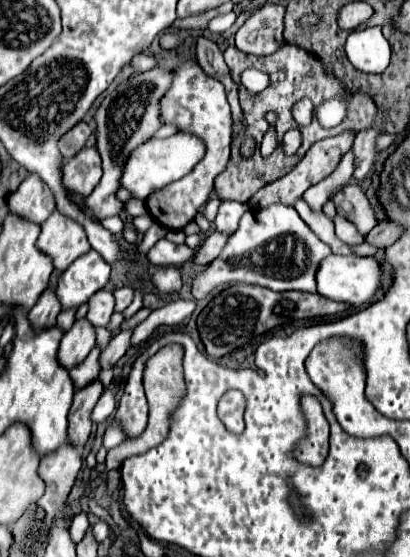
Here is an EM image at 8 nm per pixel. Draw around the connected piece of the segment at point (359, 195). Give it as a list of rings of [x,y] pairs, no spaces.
[[[351,183],[343,189],[339,189],[333,195],[337,213],[353,221],[359,229],[359,233],[367,235],[379,221],[373,205],[369,205],[369,199],[365,195],[365,189],[359,183]]]

